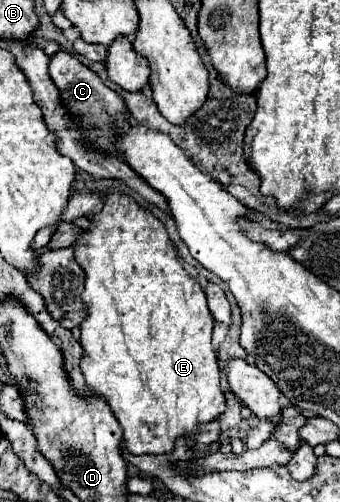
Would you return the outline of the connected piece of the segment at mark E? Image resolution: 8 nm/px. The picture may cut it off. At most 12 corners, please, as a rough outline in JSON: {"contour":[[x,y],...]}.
{"contour":[[118,189],[74,243],[86,385],[132,455],[224,413],[214,317]]}

